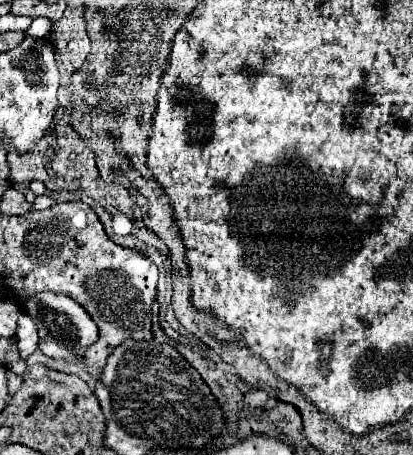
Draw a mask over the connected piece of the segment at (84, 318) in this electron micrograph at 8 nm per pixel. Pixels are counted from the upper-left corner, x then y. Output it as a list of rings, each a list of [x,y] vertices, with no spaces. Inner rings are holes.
[[[42,291],[32,297],[26,297],[20,301],[24,313],[36,323],[38,327],[38,349],[48,357],[60,357],[66,361],[78,361],[82,351],[92,345],[98,339],[98,327],[90,319],[90,315],[84,311],[80,303],[66,295],[58,295],[52,291]]]

